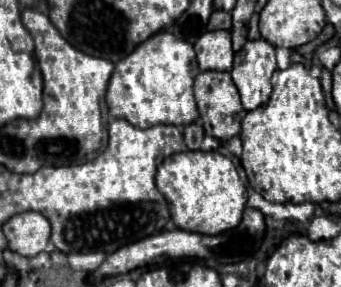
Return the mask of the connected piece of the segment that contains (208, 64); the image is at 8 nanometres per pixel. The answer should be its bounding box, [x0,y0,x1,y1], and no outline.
[194,30,234,72]

